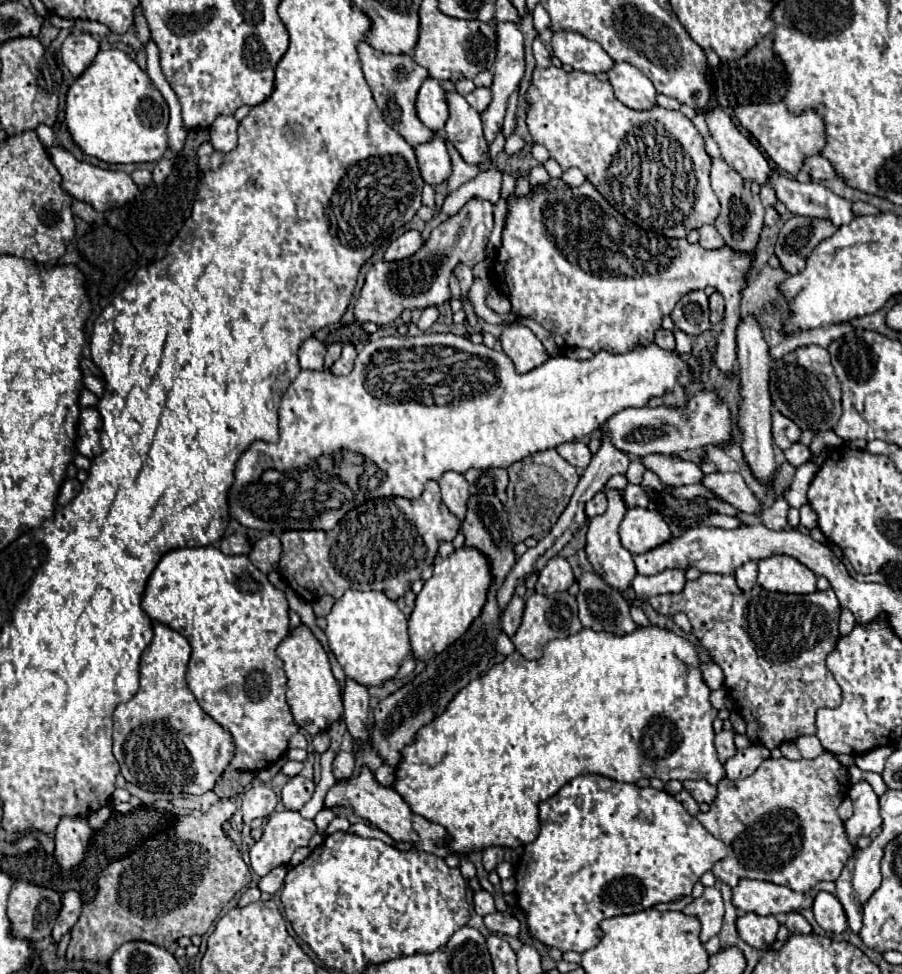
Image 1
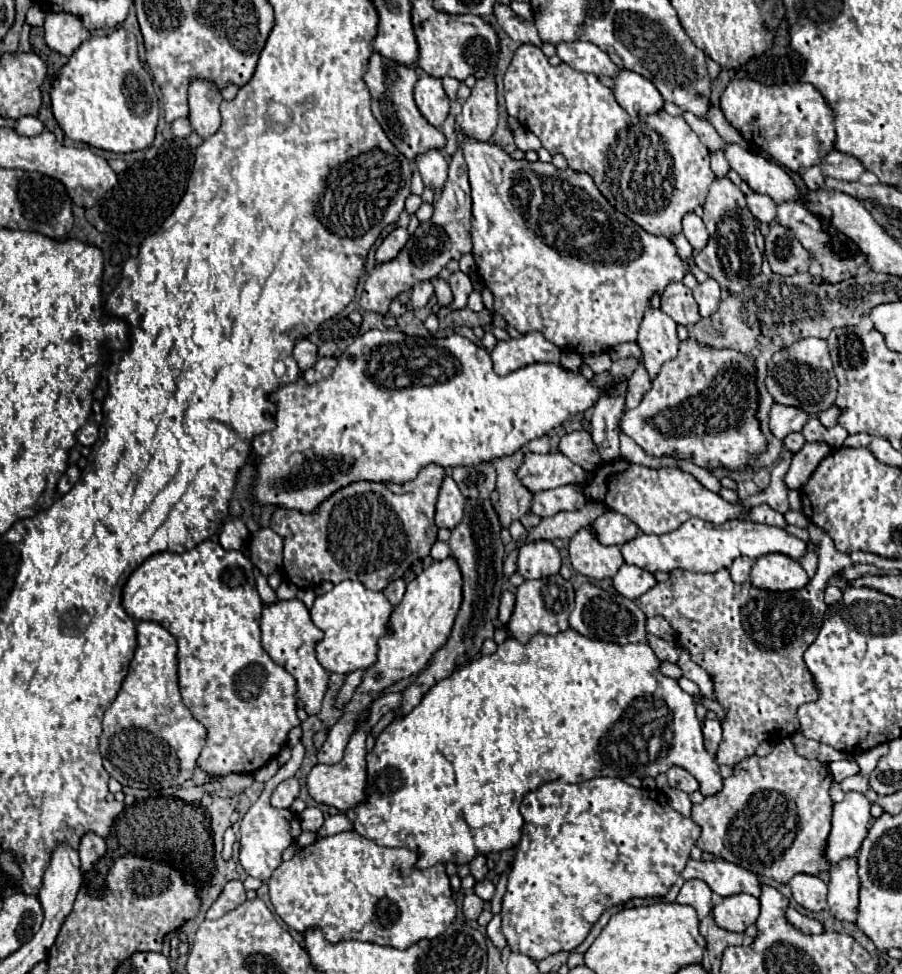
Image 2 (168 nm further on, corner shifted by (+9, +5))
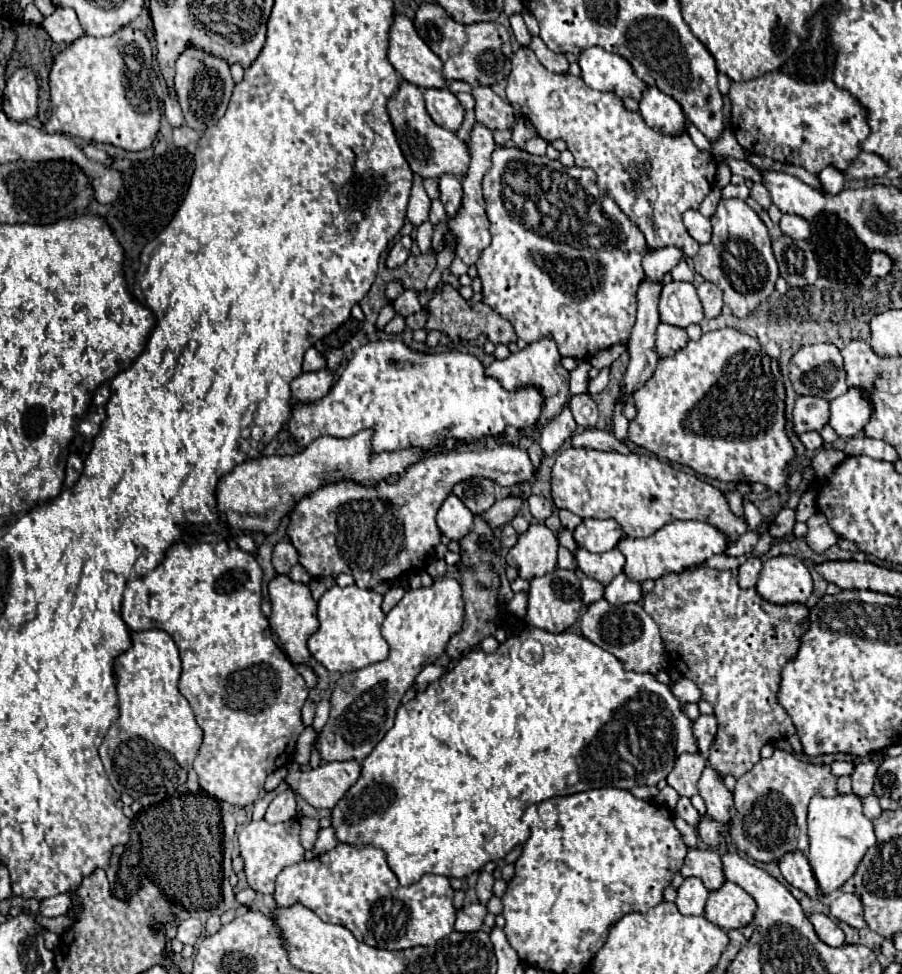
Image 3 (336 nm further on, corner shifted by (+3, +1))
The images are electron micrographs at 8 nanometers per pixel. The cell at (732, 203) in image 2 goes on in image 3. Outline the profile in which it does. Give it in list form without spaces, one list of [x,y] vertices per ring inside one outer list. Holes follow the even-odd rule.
[[[722,199],[710,221],[714,233],[710,243],[700,245],[698,255],[692,259],[694,269],[724,293],[724,303],[730,307],[732,315],[748,317],[774,293],[778,263],[774,259],[772,239],[764,221],[742,199]]]

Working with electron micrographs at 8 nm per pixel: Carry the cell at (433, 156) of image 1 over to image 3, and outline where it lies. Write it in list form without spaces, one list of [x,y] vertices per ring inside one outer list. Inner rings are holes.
[[[442,175],[438,179],[438,183],[440,183],[440,201],[444,203],[448,217],[454,219],[456,211],[460,211],[460,203],[462,203],[462,183],[454,175]]]

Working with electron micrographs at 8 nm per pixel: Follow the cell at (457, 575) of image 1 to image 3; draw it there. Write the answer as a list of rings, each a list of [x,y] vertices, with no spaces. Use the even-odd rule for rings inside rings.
[[[442,577],[432,587],[420,587],[420,589],[408,591],[398,601],[398,605],[386,615],[386,619],[382,623],[382,635],[388,637],[388,645],[390,645],[390,657],[386,661],[368,665],[364,669],[356,669],[356,671],[346,673],[344,679],[348,679],[354,685],[352,695],[346,695],[346,691],[342,691],[338,685],[334,687],[332,697],[330,697],[330,705],[332,705],[330,719],[322,727],[322,731],[318,733],[318,737],[314,741],[314,747],[320,753],[320,757],[324,761],[350,761],[350,759],[362,761],[376,747],[376,743],[386,735],[386,731],[392,727],[396,709],[398,709],[404,693],[412,687],[416,675],[428,663],[434,663],[446,651],[446,645],[448,645],[450,637],[460,631],[462,619],[464,619],[464,601],[462,601],[460,583],[456,579]]]

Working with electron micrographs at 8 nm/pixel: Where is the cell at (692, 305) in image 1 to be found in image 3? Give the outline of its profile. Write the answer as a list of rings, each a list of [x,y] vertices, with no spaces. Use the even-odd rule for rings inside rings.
[[[670,281],[662,287],[660,293],[660,321],[676,327],[688,327],[700,323],[702,303],[696,295],[696,287],[686,281]]]

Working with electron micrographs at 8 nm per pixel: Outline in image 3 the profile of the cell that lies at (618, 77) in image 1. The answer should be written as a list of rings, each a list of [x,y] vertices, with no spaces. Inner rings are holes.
[[[658,87],[646,89],[640,101],[640,115],[654,131],[664,131],[664,135],[680,135],[680,131],[686,131],[686,115],[680,103]]]

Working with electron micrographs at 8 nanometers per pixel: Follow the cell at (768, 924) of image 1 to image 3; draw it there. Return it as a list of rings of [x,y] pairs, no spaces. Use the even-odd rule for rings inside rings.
[[[724,881],[720,889],[710,891],[704,917],[722,929],[746,927],[756,911],[754,899],[736,883]]]

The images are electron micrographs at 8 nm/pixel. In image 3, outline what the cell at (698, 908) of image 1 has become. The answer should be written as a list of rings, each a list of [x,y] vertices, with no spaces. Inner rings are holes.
[[[696,877],[684,879],[684,883],[680,885],[680,889],[676,893],[678,893],[678,897],[674,903],[682,915],[702,915],[704,913],[708,889],[704,887],[704,883],[700,883],[700,879],[696,879]]]

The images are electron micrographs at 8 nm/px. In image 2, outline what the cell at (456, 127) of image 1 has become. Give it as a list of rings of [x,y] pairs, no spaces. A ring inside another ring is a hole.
[[[466,137],[462,143],[462,153],[464,161],[470,171],[470,185],[472,185],[472,241],[474,241],[474,259],[478,265],[478,273],[484,279],[484,285],[492,291],[494,295],[494,311],[506,319],[506,323],[520,333],[528,331],[540,331],[550,343],[558,345],[560,349],[574,349],[582,355],[588,353],[606,353],[616,345],[622,343],[634,343],[638,337],[638,327],[644,319],[646,309],[650,307],[650,299],[656,293],[662,293],[664,287],[672,281],[682,281],[686,273],[690,273],[690,259],[682,259],[676,253],[676,247],[670,239],[650,235],[648,231],[640,229],[636,223],[632,223],[628,217],[618,215],[610,203],[606,203],[604,211],[584,211],[584,177],[590,177],[588,173],[578,173],[574,169],[560,171],[552,163],[528,163],[526,159],[514,161],[508,153],[504,153],[498,145],[492,143],[482,143],[472,137]]]

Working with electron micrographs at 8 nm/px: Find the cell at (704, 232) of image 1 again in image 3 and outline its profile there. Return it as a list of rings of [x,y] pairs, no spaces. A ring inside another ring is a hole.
[[[686,211],[682,215],[684,219],[684,227],[688,229],[688,233],[698,241],[698,243],[708,243],[710,241],[710,235],[712,235],[712,225],[710,225],[710,219],[704,217],[700,211]]]

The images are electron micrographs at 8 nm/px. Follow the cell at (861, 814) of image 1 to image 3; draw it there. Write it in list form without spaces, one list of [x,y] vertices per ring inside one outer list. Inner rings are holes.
[[[858,795],[812,797],[808,805],[808,839],[810,847],[806,859],[812,867],[812,873],[822,895],[830,895],[832,891],[840,889],[854,875],[868,847],[876,843],[872,821],[864,817]]]

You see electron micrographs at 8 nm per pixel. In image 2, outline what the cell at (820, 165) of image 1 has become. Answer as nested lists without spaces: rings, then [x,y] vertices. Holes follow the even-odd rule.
[[[830,151],[820,163],[818,163],[822,175],[834,177],[834,179],[844,179],[844,181],[856,181],[866,169],[862,163],[850,155],[844,155],[840,151]]]

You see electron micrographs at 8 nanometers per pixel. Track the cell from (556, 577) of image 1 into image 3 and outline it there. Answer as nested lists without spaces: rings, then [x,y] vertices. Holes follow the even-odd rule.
[[[532,523],[526,533],[518,537],[518,543],[510,547],[506,563],[518,571],[526,581],[546,575],[556,569],[558,539],[544,523]]]

